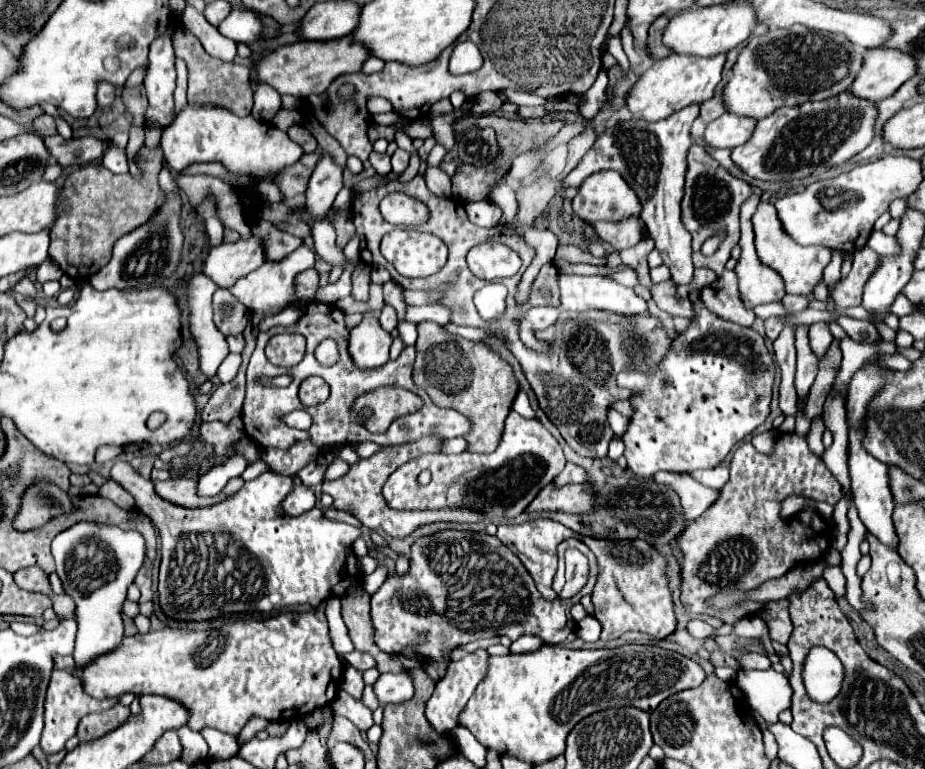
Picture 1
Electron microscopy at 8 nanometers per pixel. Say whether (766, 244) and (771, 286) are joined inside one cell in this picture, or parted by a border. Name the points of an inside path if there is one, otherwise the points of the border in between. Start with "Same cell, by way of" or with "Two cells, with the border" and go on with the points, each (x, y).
Two cells, with the border (765, 198), (759, 203), (756, 213), (752, 218), (755, 247), (761, 263), (768, 265), (780, 275), (786, 294)

